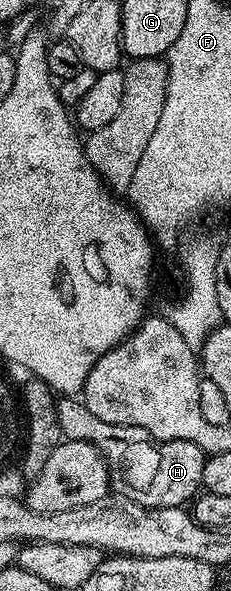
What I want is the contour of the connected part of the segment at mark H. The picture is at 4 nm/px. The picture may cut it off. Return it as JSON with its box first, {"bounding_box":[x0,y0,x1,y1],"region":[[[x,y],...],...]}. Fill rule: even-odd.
{"bounding_box":[58,396,208,508],"region":[[[66,396],[59,401],[58,419],[63,439],[87,442],[102,453],[108,486],[115,495],[141,506],[168,508],[185,507],[202,490],[204,464],[208,456],[188,440],[155,442],[144,428],[104,424],[104,420],[88,412],[86,405],[74,396]]]}

